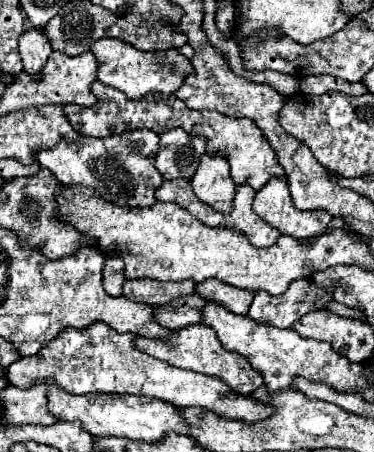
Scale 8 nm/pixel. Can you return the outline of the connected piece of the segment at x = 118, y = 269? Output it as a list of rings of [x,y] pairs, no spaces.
[[[119,257],[107,259],[105,269],[103,269],[103,289],[111,297],[121,297],[121,287],[125,283],[123,275],[123,261]]]

